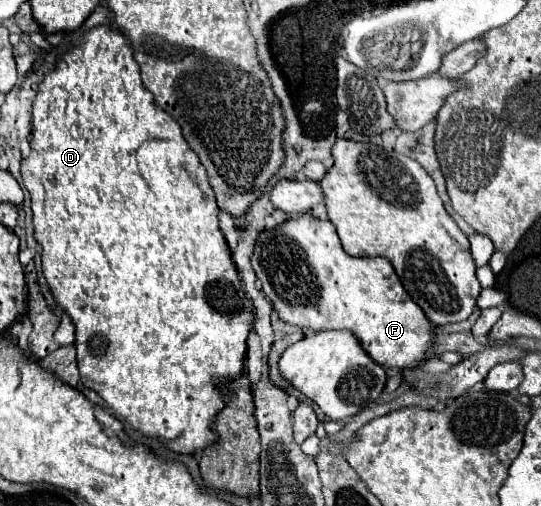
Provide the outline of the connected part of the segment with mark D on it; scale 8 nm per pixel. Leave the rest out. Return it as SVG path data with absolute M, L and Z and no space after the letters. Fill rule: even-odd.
M96 27L88 31L72 51L56 65L56 69L44 77L40 91L32 107L32 151L22 161L22 179L32 197L34 213L34 237L42 245L42 271L50 293L58 307L62 307L76 327L76 359L82 377L82 385L96 391L108 407L114 409L132 429L152 439L156 437L162 447L182 455L194 455L196 451L218 445L218 433L212 425L218 413L226 407L228 395L220 389L218 381L236 381L242 377L246 359L246 341L254 327L254 309L248 299L230 257L226 239L218 225L218 205L214 191L210 189L206 171L198 161L198 155L182 139L178 123L162 111L152 93L140 81L138 63L132 57L132 49L126 37L110 27Z

